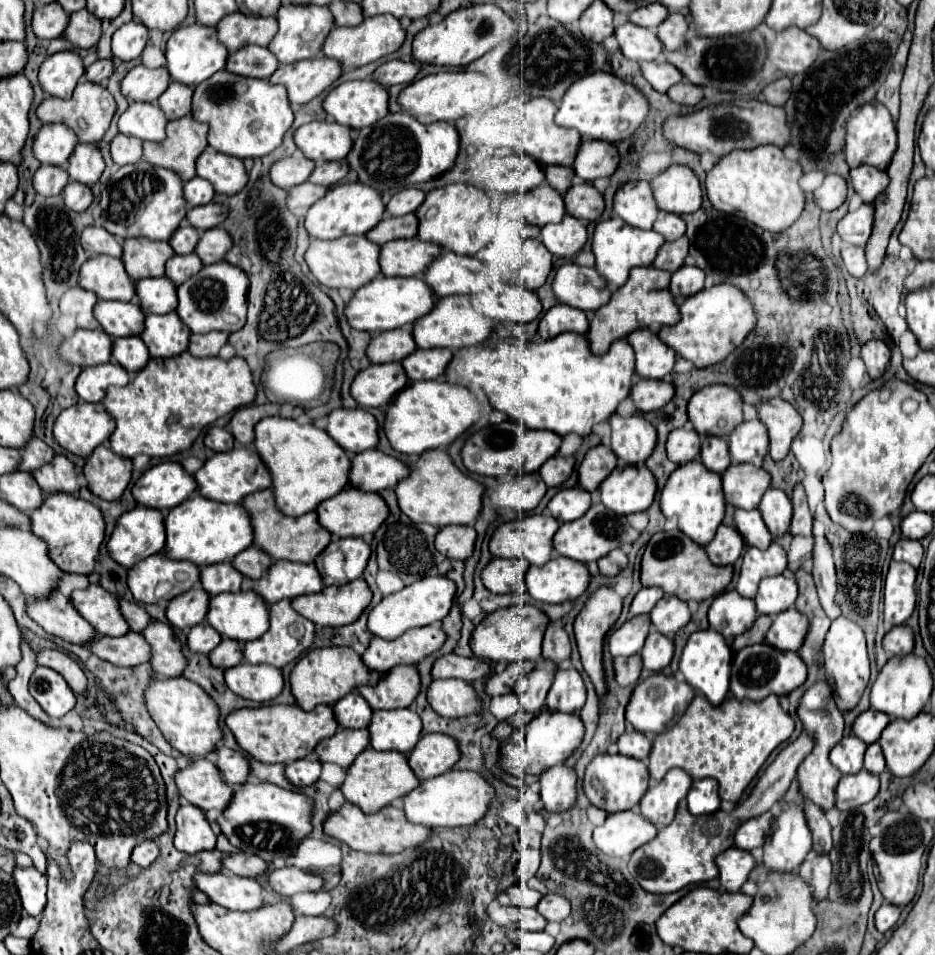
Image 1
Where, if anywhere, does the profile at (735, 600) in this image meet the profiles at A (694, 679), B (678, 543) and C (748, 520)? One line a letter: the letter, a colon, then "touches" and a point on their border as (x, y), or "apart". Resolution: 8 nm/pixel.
A: touches (719, 633)
B: touches (717, 594)
C: apart

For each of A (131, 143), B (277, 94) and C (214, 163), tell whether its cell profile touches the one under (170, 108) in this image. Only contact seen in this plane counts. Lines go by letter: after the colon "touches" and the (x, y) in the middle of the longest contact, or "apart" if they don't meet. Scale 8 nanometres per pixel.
A: apart
B: touches (191, 100)
C: apart

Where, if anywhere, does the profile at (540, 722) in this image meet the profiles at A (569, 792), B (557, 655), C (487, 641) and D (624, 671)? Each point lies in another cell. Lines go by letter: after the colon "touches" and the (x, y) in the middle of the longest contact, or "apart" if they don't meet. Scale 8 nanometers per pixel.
A: touches (551, 767)
B: apart
C: apart
D: apart

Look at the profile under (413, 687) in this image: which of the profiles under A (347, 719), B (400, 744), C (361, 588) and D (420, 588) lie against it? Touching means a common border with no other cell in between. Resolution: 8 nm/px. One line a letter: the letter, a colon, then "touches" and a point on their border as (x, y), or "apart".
A: touches (365, 699)
B: touches (392, 708)
C: apart
D: apart

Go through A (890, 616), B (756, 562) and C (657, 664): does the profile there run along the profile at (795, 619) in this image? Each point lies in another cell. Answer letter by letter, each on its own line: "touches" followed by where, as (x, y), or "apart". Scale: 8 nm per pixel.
A: apart
B: apart
C: apart

